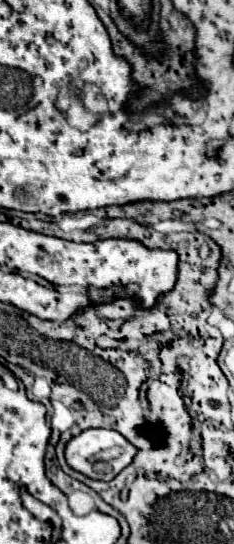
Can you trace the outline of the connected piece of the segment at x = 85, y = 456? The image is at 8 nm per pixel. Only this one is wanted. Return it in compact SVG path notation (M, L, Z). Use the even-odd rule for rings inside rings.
M97 428L97 430L85 430L79 436L71 438L65 448L65 458L73 470L77 470L89 478L113 480L125 466L131 464L135 452L137 452L135 446L131 442L127 442L119 432Z

